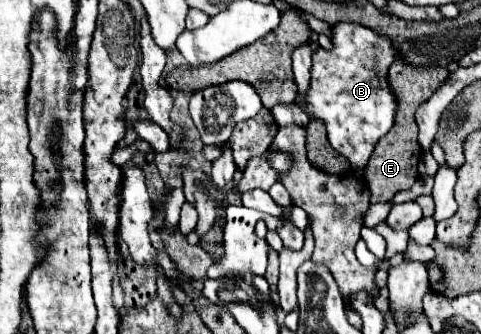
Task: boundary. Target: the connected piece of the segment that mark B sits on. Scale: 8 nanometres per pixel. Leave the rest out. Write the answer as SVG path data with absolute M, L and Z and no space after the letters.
M354 22L335 24L331 34L333 50L313 54L309 90L295 98L295 104L327 128L329 144L343 154L351 166L365 168L377 142L391 130L397 112L397 98L389 86L389 66L395 60L393 42Z

